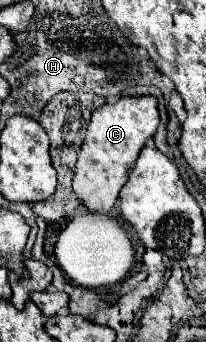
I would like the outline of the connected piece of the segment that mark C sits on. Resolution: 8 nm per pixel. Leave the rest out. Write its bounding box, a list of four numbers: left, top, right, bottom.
[73,96,159,214]

